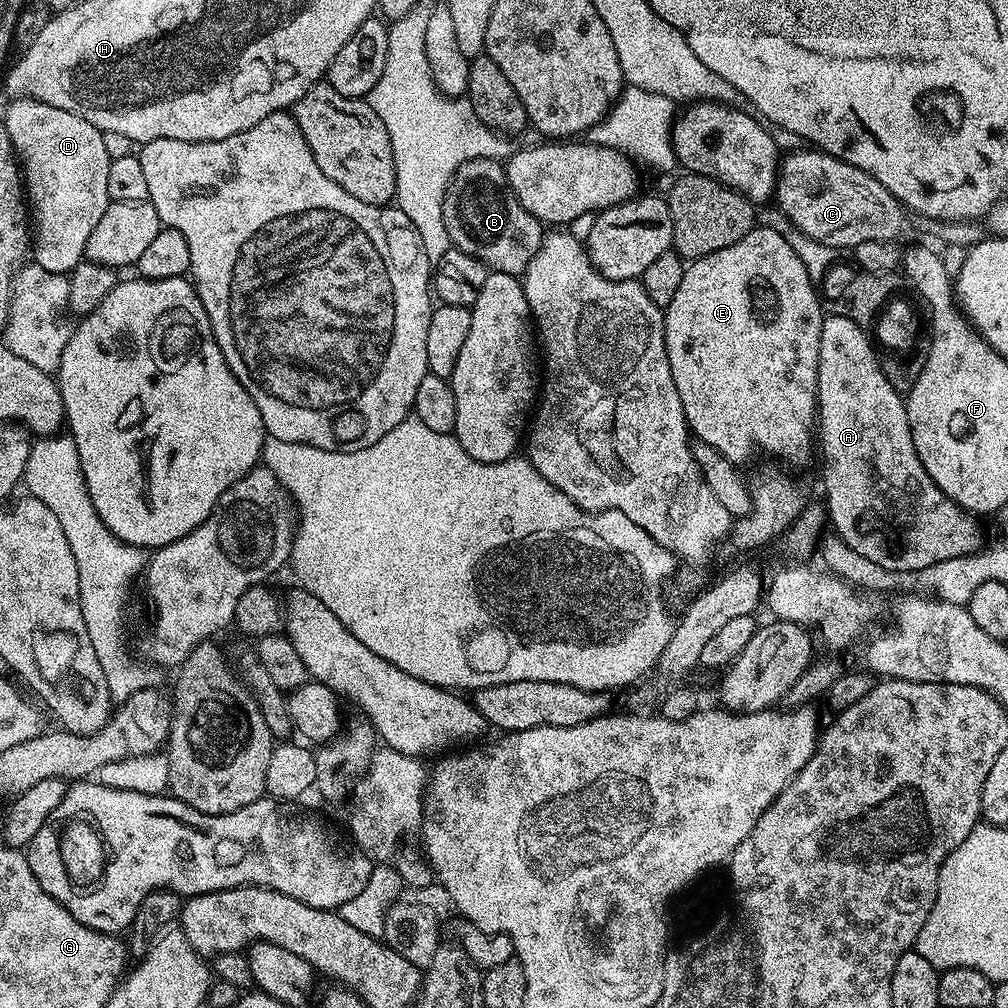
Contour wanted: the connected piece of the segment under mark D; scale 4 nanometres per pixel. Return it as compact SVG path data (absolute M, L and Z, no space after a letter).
M21 96L11 103L2 116L2 123L6 126L6 134L10 134L12 148L22 169L30 220L34 225L34 262L42 266L42 270L71 273L85 259L84 251L86 242L90 242L90 233L108 209L110 201L106 181L110 175L112 155L106 150L104 133L86 122L86 118L70 110L58 110L58 106L50 106L31 96Z

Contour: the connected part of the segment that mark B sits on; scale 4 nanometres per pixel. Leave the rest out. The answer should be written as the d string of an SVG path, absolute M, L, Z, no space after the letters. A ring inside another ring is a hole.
M467 160L452 176L442 202L442 222L446 222L446 234L452 247L470 254L489 269L519 277L530 266L538 246L546 235L545 225L534 218L510 190L505 165L499 160Z

